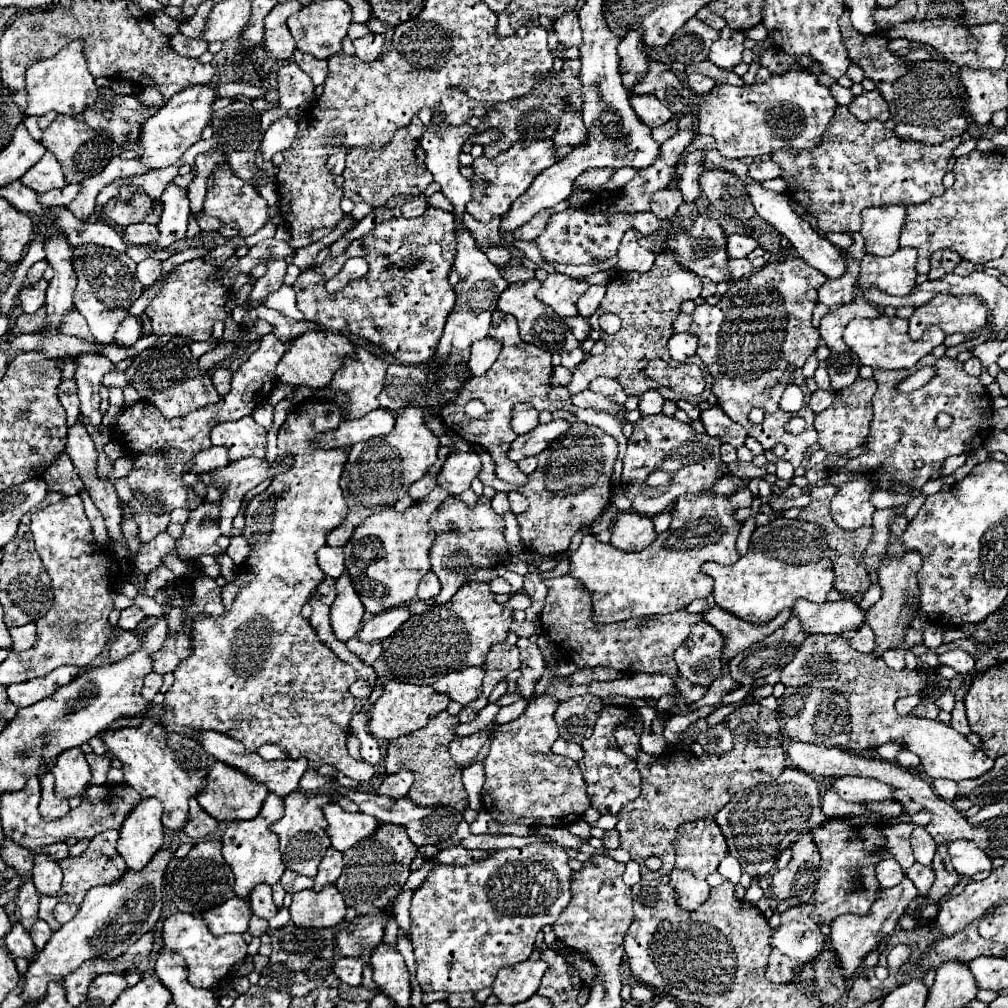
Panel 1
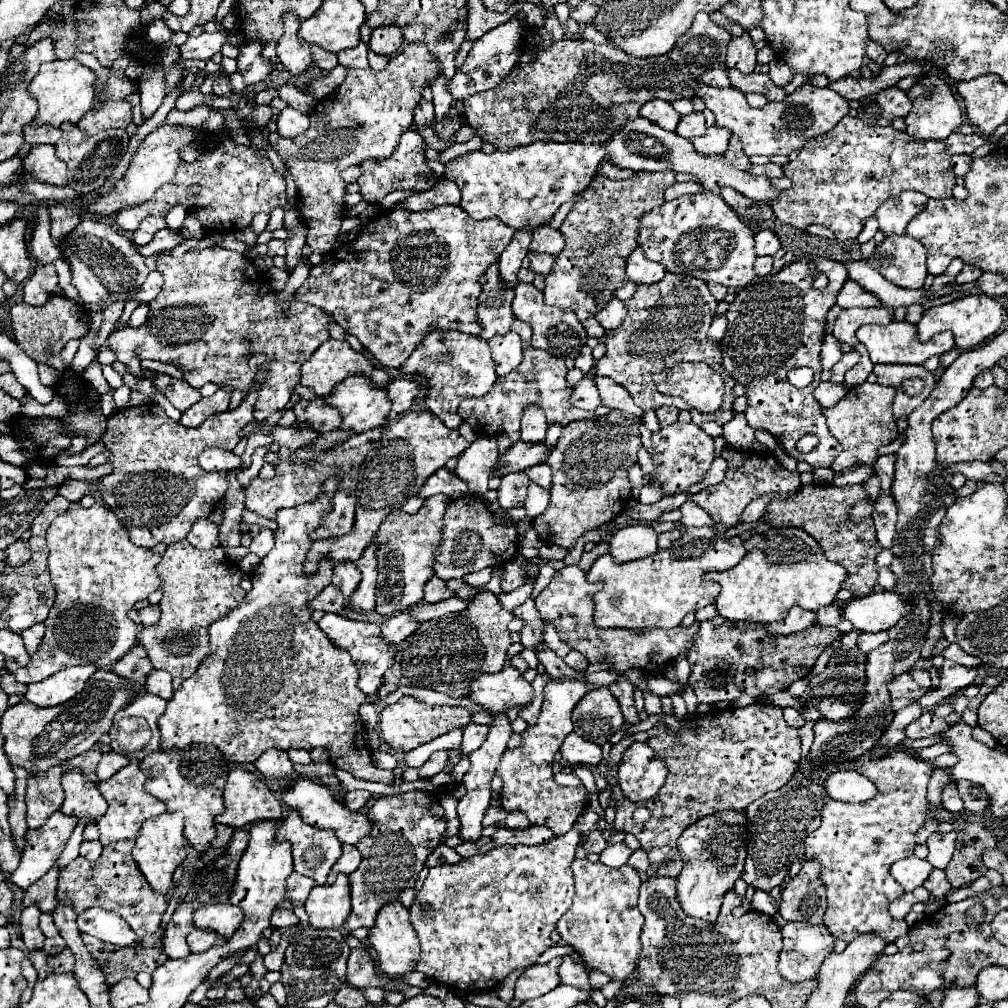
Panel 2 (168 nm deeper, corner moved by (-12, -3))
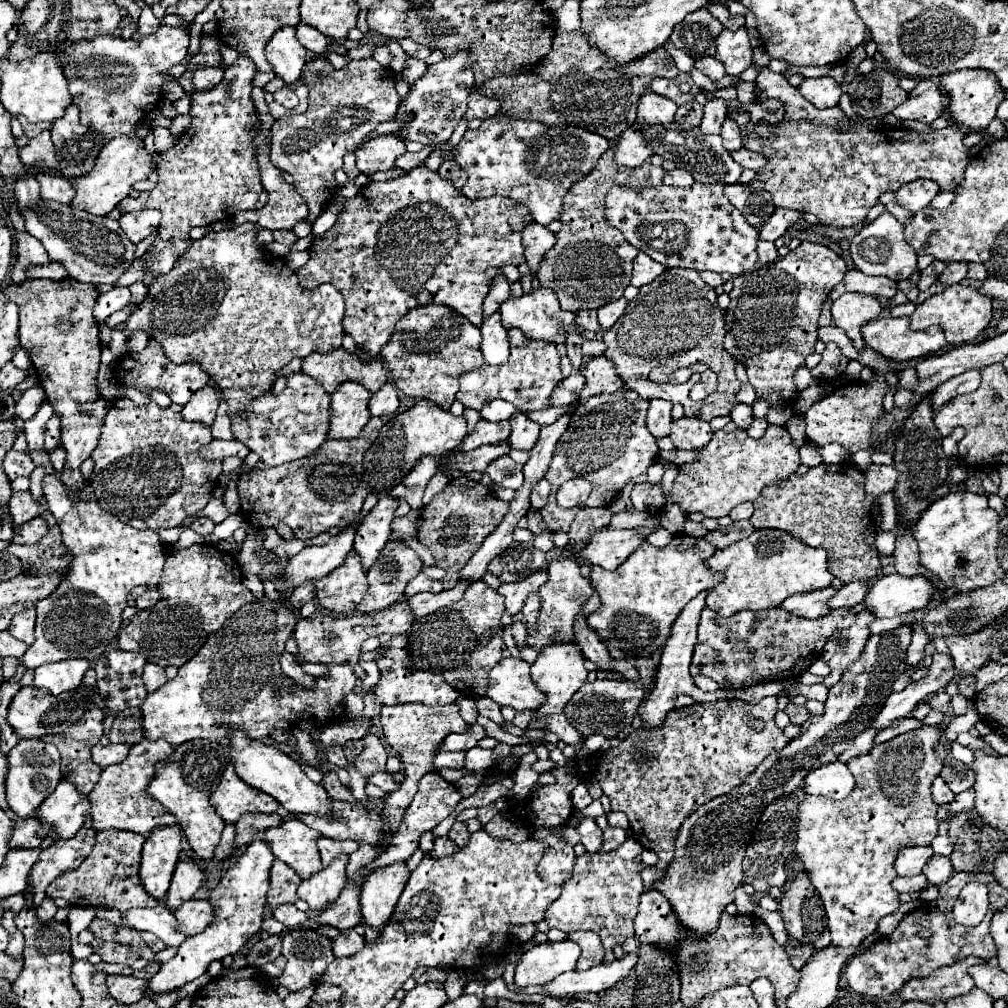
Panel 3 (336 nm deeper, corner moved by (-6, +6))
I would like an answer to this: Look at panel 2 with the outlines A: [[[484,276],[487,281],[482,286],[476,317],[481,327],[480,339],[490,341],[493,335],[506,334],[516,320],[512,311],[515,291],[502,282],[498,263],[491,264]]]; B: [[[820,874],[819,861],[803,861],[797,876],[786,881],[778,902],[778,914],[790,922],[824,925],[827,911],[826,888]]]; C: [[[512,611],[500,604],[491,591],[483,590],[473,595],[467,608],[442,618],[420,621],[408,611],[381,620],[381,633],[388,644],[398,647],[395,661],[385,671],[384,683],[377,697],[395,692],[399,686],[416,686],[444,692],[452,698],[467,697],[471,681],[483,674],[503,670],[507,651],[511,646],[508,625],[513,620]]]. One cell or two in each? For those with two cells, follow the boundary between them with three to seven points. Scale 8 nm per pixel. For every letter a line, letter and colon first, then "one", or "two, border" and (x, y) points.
A: one
B: one
C: two, border (422, 621), (410, 634), (397, 646)

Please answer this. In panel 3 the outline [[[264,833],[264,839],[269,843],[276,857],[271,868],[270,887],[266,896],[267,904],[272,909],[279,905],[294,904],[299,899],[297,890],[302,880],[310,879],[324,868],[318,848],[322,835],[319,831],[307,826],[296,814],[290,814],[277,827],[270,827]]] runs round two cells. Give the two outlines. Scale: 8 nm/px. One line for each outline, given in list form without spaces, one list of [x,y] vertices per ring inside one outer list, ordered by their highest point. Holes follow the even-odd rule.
[[[290,814],[277,827],[264,831],[276,859],[287,863],[302,880],[310,879],[324,868],[318,842],[322,836],[307,826],[299,815]]]
[[[275,859],[270,874],[270,887],[267,892],[267,904],[272,908],[279,905],[294,904],[299,896],[297,890],[302,879],[287,863]]]

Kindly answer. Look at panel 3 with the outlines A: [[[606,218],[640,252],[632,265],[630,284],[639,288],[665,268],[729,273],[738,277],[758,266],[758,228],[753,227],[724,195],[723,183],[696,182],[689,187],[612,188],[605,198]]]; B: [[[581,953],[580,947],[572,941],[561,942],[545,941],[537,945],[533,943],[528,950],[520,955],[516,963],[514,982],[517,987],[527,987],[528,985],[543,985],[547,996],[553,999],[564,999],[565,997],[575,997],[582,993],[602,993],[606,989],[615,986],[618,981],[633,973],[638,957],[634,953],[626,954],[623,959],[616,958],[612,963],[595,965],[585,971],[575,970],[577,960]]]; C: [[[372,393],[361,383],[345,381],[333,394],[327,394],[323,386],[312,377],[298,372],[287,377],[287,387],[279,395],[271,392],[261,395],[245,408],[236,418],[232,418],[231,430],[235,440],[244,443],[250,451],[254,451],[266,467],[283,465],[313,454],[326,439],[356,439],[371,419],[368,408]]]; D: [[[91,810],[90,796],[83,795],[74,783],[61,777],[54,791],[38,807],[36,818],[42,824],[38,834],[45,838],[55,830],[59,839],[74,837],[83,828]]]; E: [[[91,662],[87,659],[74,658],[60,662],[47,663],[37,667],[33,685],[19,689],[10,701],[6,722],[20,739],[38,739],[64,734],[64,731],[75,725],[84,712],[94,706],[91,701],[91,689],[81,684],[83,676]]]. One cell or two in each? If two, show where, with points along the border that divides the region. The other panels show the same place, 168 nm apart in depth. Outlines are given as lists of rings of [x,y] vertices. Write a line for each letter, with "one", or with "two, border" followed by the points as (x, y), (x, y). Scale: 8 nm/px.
A: two, border (640, 252), (646, 253), (665, 267)
B: two, border (574, 970), (566, 970), (549, 979), (543, 985)
C: two, border (331, 394), (330, 416), (328, 437)
D: one
E: two, border (81, 685), (79, 684), (73, 689), (58, 694), (52, 694), (48, 690), (32, 686)

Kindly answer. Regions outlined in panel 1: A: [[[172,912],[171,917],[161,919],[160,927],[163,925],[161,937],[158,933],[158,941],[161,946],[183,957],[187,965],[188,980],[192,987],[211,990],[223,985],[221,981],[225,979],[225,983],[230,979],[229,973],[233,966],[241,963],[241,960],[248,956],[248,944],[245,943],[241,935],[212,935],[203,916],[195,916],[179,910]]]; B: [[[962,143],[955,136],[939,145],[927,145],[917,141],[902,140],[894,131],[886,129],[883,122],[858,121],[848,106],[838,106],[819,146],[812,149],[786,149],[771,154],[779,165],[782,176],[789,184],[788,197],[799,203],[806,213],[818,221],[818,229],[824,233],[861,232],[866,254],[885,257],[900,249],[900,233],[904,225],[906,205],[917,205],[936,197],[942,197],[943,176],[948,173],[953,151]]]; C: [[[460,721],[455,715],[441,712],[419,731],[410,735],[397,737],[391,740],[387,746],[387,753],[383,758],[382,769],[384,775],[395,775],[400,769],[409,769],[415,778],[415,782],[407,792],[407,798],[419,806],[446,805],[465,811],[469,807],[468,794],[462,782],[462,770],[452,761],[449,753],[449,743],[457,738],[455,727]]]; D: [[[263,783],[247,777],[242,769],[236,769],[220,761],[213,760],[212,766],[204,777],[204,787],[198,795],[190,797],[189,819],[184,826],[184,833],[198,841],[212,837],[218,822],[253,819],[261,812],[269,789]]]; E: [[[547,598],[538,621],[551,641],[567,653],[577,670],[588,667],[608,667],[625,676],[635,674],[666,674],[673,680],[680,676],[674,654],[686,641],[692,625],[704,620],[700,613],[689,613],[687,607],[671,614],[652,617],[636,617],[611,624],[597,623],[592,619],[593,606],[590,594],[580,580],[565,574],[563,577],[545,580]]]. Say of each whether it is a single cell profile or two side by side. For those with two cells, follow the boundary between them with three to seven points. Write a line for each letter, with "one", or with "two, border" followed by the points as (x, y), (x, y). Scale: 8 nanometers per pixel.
A: one
B: two, border (905, 205), (900, 203), (880, 204), (878, 206), (866, 207), (860, 213), (860, 231)
C: one
D: two, border (196, 796), (198, 804), (217, 822)
E: one

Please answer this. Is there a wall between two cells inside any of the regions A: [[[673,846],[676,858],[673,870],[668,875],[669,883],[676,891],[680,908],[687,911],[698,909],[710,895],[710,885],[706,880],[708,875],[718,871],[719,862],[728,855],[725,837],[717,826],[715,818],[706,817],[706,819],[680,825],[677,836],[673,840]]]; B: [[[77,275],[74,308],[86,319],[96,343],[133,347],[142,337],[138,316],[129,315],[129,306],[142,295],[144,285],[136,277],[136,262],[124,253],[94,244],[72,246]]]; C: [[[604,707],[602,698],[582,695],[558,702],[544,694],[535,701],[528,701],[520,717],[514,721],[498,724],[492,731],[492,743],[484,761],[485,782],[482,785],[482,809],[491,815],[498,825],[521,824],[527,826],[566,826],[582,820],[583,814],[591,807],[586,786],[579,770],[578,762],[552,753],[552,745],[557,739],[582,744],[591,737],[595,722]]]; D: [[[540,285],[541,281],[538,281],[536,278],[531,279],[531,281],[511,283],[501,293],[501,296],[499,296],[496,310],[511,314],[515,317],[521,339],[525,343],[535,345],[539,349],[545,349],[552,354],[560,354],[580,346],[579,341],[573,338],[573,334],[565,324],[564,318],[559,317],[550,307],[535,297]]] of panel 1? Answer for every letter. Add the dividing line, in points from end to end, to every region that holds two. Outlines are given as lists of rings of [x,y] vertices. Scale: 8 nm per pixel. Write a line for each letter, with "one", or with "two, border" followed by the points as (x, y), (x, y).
A: one
B: two, border (128, 314), (118, 324), (113, 336), (114, 343)
C: two, border (559, 702), (554, 710), (553, 719), (557, 725), (560, 737)
D: one

